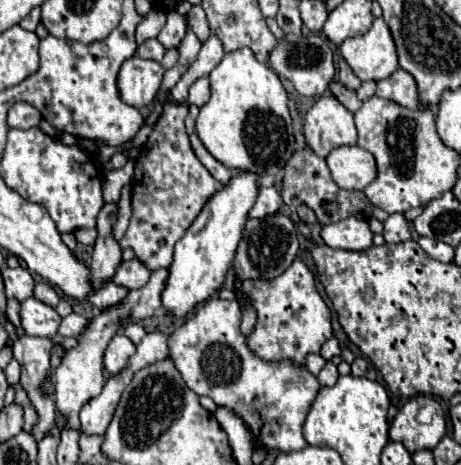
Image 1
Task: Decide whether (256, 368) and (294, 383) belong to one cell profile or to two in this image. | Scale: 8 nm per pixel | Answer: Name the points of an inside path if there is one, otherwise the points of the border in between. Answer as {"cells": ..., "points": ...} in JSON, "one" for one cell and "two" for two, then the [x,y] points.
{"cells":"one","points":[[277,372]]}

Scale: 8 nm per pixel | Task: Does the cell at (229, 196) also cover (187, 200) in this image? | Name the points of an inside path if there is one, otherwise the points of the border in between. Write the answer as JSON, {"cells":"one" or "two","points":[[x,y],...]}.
{"cells":"two","points":[[196,219],[196,217],[201,213],[201,208],[204,208],[204,205],[209,201],[209,196],[212,196],[215,192],[220,192],[222,187]]}

